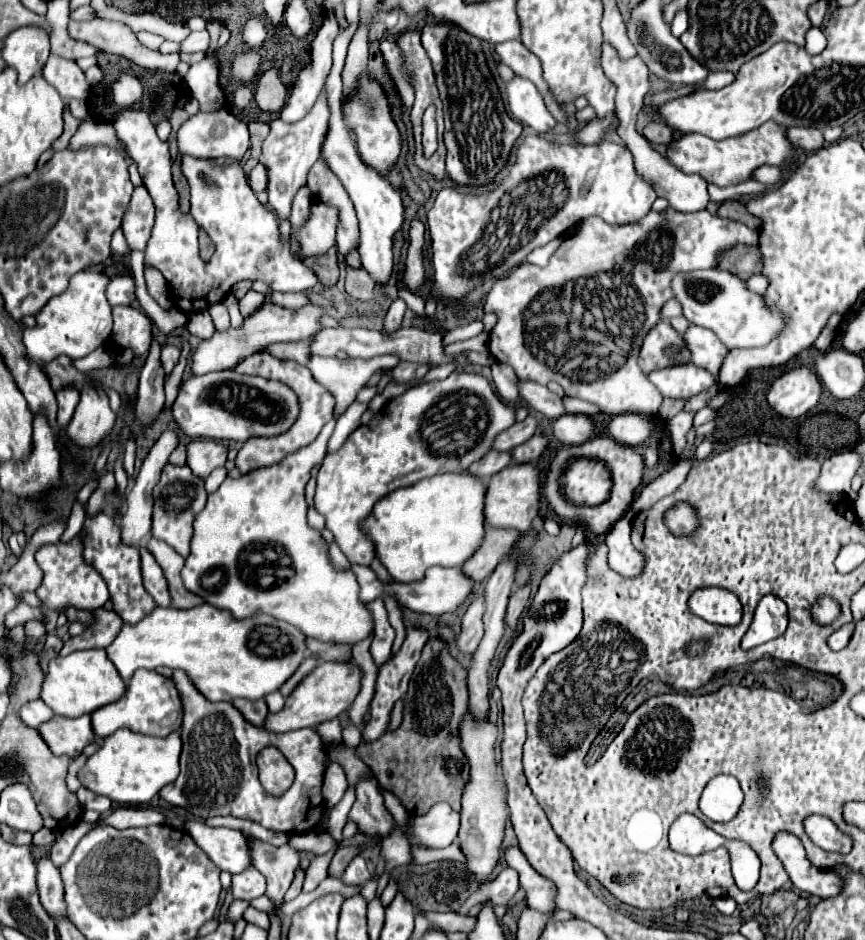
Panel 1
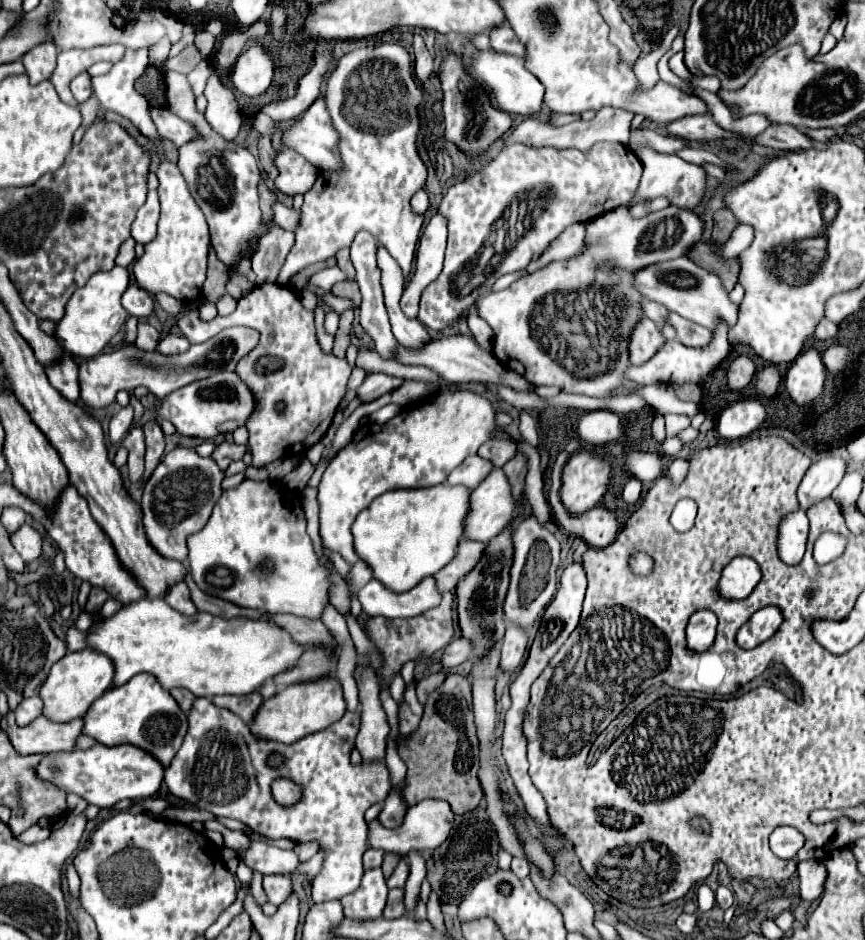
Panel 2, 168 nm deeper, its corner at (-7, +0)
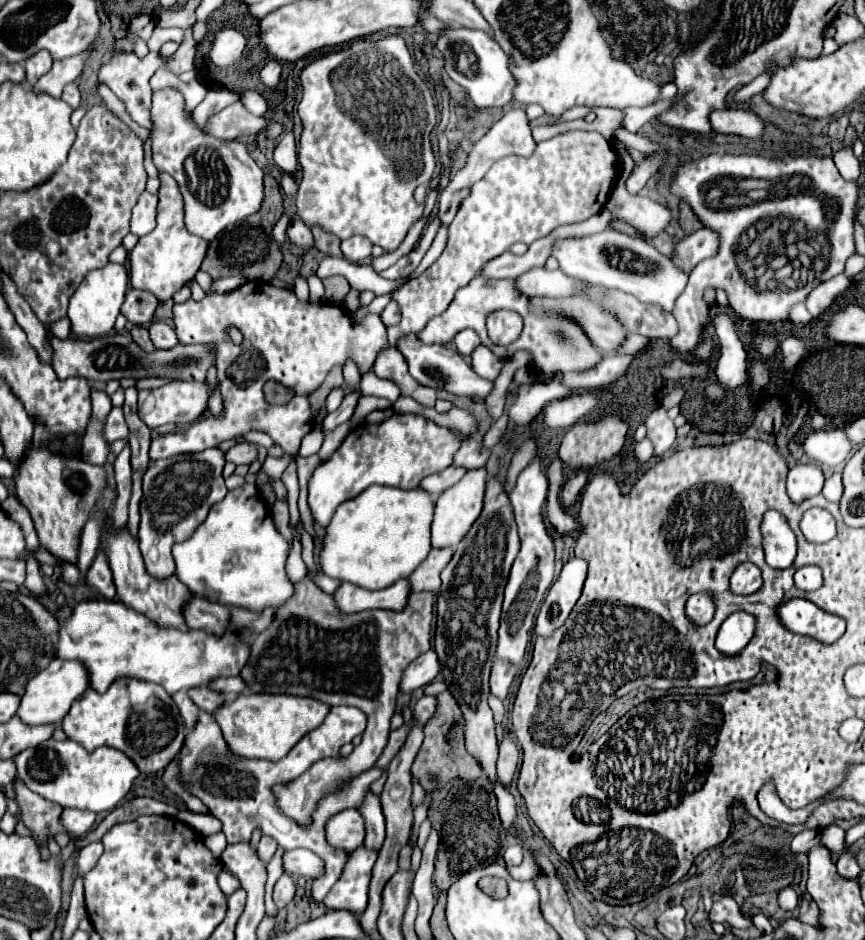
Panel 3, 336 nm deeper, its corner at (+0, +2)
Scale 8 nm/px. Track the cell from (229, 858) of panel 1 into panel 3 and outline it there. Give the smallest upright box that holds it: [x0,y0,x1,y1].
[284,848,324,880]

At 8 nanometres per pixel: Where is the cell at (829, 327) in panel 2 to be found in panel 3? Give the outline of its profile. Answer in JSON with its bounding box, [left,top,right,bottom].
[790,304,812,324]

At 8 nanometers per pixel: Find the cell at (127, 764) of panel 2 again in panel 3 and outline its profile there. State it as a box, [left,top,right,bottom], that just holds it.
[16,740,138,812]

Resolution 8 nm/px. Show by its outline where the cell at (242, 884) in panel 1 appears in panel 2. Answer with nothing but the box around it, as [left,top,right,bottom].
[263,874,291,906]

